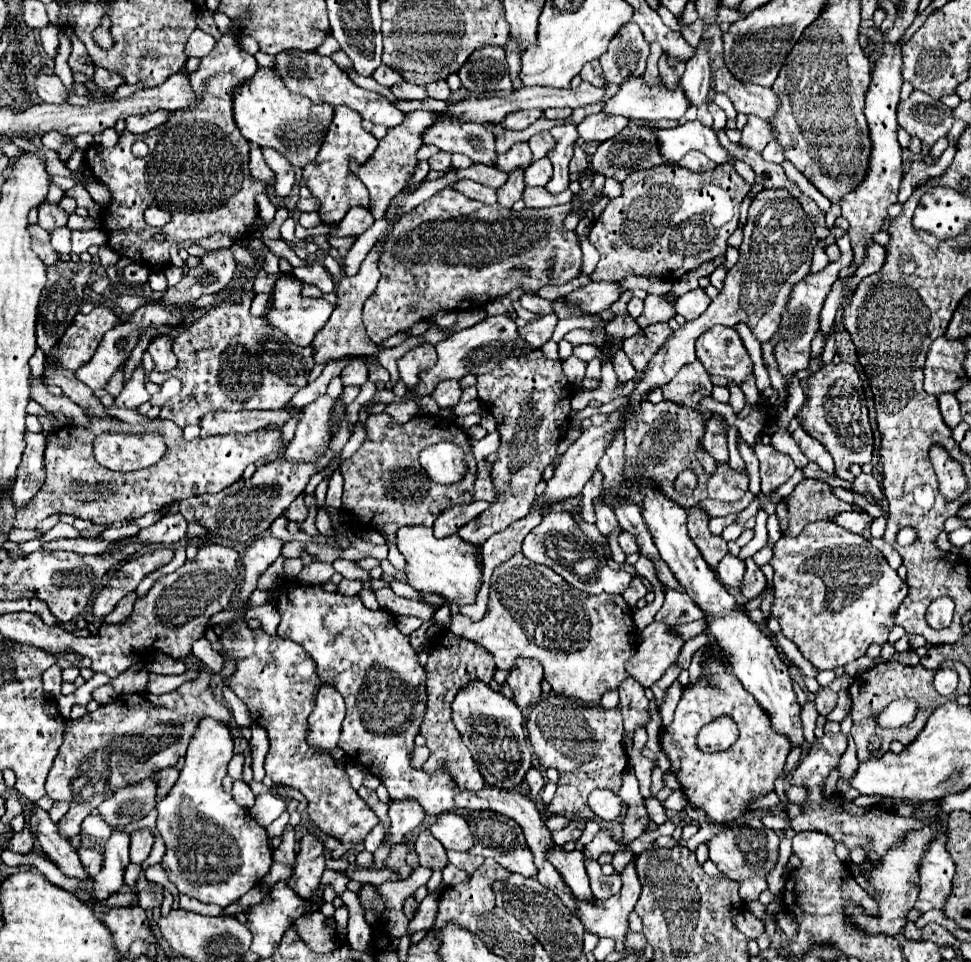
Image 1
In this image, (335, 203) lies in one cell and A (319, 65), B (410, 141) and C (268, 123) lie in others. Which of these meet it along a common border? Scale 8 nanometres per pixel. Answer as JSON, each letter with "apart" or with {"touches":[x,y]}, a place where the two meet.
{"A":{"touches":[350,108]},"B":{"touches":[364,186]},"C":{"touches":[323,140]}}

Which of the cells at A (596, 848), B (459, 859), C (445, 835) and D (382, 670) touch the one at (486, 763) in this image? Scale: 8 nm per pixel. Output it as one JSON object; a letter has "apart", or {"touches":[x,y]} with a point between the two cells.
{"A":"apart","B":"apart","C":"apart","D":{"touches":[499,786]}}

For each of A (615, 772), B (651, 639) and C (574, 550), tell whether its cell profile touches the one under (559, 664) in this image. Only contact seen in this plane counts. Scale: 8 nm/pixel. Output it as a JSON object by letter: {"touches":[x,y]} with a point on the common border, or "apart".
{"A":{"touches":[574,698]},"B":{"touches":[629,660]},"C":{"touches":[565,579]}}

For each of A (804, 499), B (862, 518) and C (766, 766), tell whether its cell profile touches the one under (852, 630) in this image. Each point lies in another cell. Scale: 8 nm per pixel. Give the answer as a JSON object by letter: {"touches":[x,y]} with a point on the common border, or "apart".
{"A":{"touches":[805,525]},"B":{"touches":[845,528]},"C":"apart"}

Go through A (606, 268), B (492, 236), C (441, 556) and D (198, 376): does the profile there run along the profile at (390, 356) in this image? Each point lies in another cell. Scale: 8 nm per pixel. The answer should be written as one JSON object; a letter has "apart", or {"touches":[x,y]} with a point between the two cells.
{"A":"apart","B":{"touches":[372,293]},"C":"apart","D":{"touches":[313,354]}}

